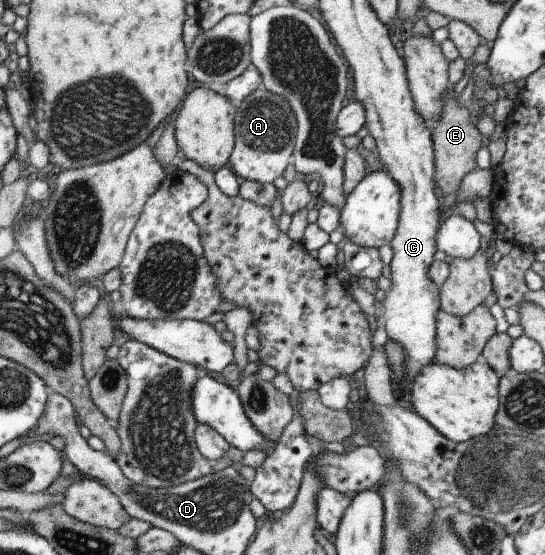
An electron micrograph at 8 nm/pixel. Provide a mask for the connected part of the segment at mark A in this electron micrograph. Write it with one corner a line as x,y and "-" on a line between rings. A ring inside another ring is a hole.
260,86
235,107
233,127
235,141
228,167
239,179
274,182
291,162
295,143
296,120
288,102

